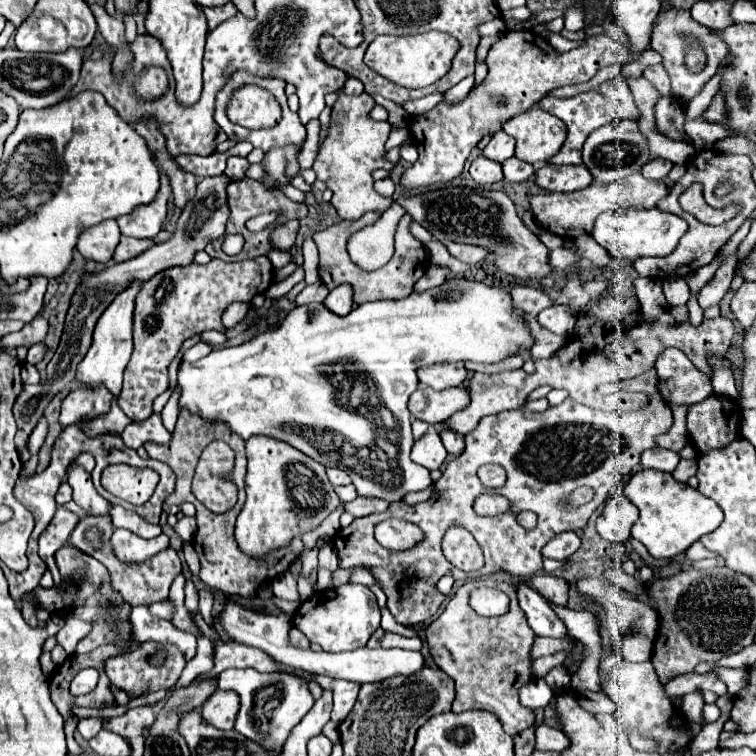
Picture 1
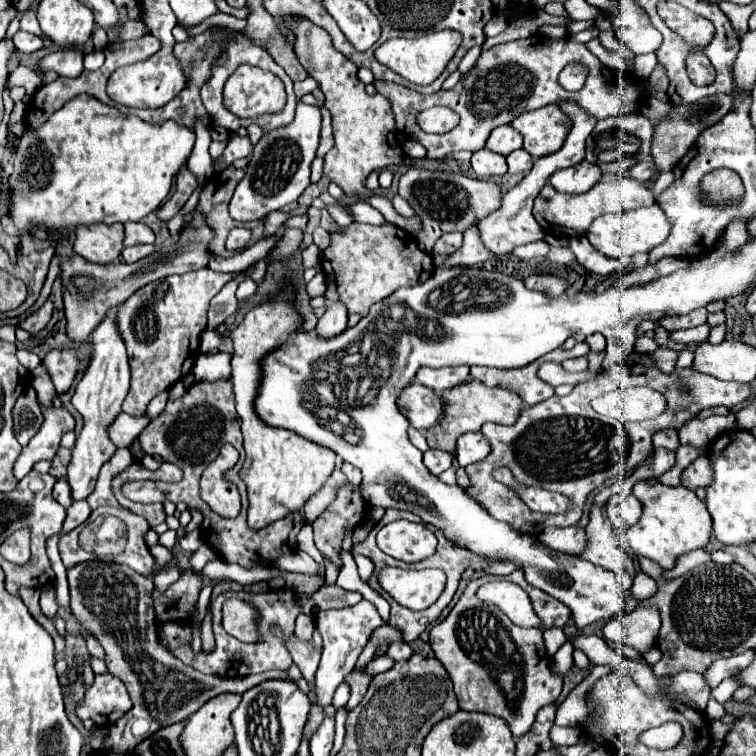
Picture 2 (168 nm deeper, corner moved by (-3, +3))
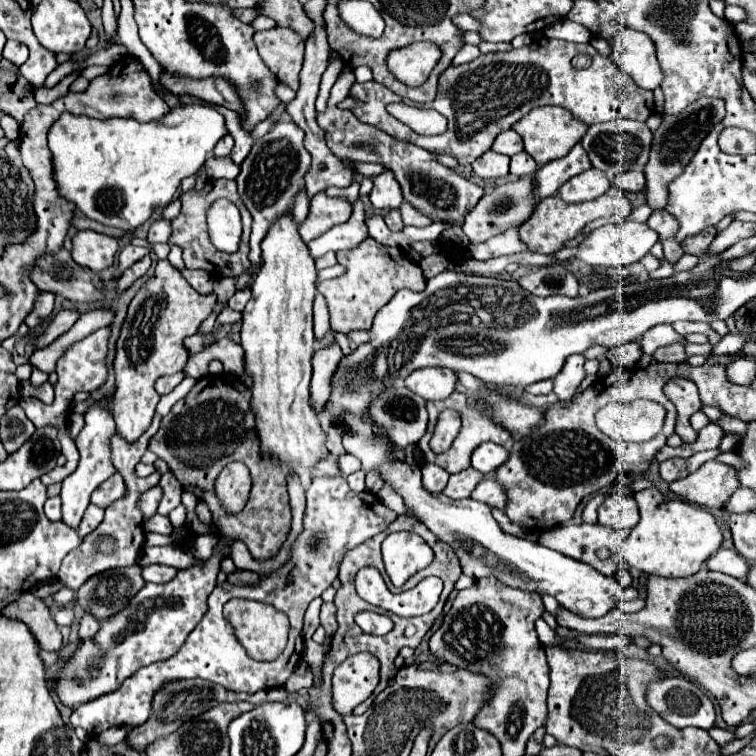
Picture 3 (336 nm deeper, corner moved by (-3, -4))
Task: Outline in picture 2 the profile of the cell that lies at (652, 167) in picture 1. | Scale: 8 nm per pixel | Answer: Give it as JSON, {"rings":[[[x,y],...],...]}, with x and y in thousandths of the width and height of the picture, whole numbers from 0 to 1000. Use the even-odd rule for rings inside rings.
{"rings":[[[851,210],[845,216],[840,216],[835,224],[832,224],[832,234],[835,237],[843,237],[843,239],[858,239],[864,231],[866,231],[866,218],[861,216],[861,210]]]}

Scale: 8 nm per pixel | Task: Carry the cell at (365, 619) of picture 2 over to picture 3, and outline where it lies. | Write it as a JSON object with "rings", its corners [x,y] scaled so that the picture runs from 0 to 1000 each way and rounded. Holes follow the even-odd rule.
{"rings":[[[475,810],[470,815],[470,823],[475,825],[480,836],[496,839],[496,841],[509,841],[520,831],[517,817],[509,812],[499,812],[499,810]]]}

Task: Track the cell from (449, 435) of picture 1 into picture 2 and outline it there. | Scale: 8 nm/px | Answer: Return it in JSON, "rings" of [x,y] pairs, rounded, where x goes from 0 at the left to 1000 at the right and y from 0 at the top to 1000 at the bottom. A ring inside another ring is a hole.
{"rings":[[[618,573],[618,575],[607,578],[602,604],[610,618],[618,618],[623,612],[639,610],[647,599],[649,599],[649,589],[636,573]]]}

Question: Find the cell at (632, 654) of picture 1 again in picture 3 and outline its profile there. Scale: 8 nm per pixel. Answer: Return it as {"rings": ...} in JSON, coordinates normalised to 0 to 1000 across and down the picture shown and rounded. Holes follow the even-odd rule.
{"rings":[[[951,728],[951,735],[943,733],[940,738],[935,738],[933,751],[959,757],[959,759],[972,762],[972,765],[978,765],[978,767],[985,767],[988,754],[991,754],[988,741],[983,741],[983,738],[980,738],[975,730],[970,730],[970,728]]]}

